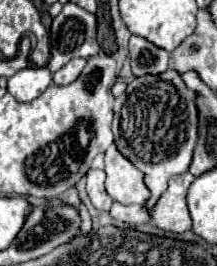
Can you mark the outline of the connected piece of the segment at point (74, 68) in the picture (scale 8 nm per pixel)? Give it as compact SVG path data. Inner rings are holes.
M71 59L63 69L53 73L53 83L55 85L69 85L69 83L73 83L79 77L79 73L83 71L85 63L87 63L85 59Z

